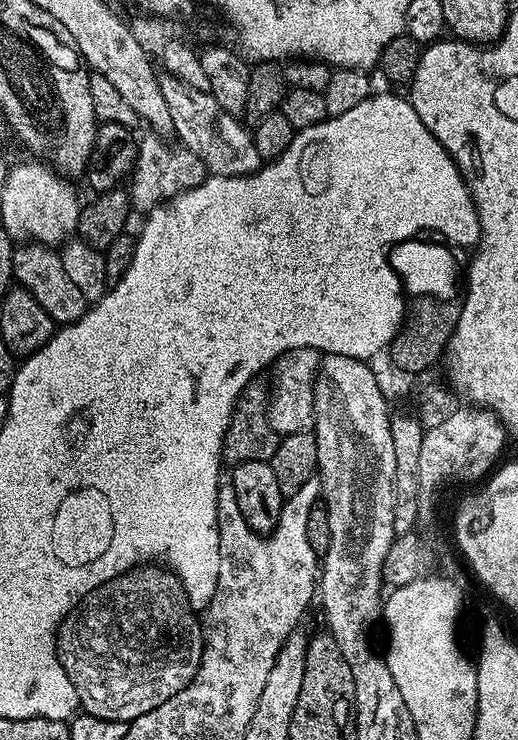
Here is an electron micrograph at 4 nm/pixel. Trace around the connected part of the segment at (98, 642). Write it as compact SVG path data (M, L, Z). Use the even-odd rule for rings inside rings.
M136 566L130 572L122 572L110 581L111 587L136 588L133 592L116 592L113 596L102 597L101 591L93 591L84 597L82 606L64 617L58 629L58 655L64 665L70 682L74 682L74 690L78 690L80 708L87 715L107 720L134 721L142 714L150 714L162 702L166 702L178 690L182 690L198 674L204 648L164 648L166 638L174 634L178 624L178 616L188 620L190 598L184 583L177 573L153 566ZM102 618L112 626L118 626L125 636L116 628L104 628L98 631L98 620Z

